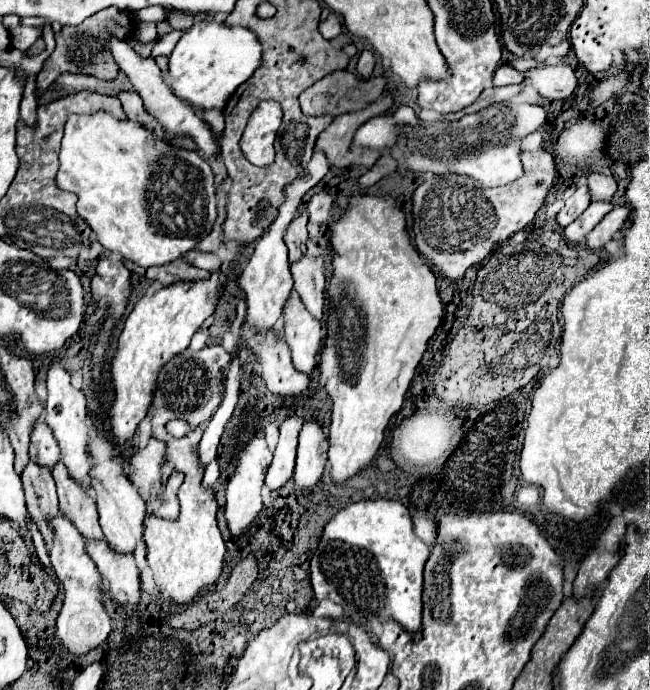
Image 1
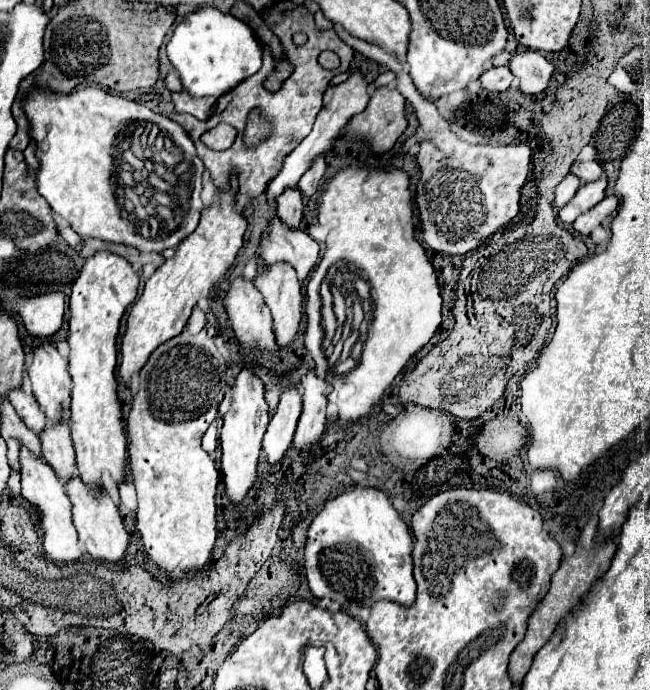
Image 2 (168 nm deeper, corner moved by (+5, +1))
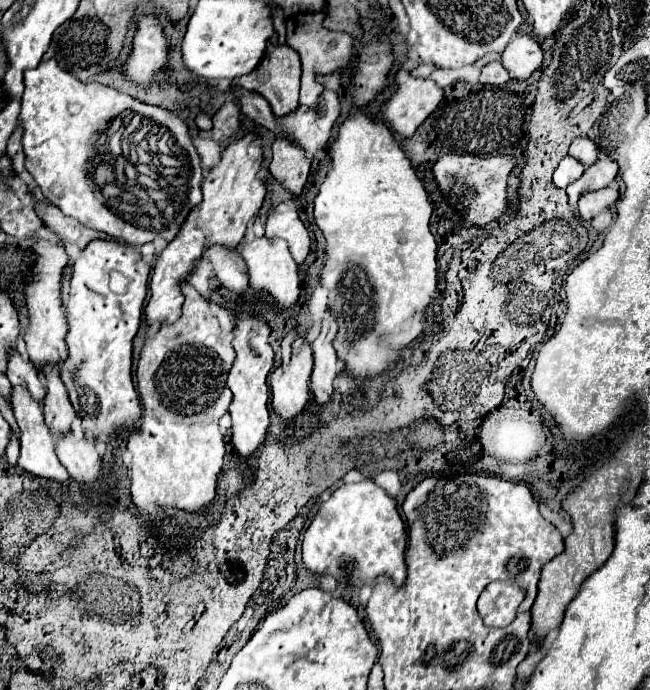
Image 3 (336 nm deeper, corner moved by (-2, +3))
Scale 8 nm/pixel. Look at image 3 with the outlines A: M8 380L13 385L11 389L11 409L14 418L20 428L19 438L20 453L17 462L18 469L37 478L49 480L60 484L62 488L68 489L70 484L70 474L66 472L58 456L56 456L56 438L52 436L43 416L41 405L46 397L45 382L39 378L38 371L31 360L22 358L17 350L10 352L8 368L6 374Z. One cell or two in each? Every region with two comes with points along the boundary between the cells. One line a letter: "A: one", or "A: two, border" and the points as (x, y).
A: two, border (13, 386), (23, 386), (40, 406)

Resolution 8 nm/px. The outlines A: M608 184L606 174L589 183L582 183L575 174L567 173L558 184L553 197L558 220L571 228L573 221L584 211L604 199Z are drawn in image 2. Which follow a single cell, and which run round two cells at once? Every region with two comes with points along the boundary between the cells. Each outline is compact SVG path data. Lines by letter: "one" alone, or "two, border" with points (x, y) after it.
A: two, border (581, 182), (574, 194), (558, 210)

